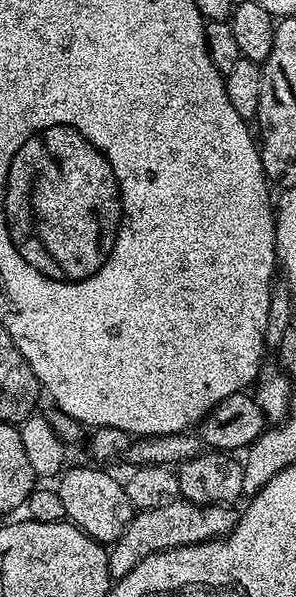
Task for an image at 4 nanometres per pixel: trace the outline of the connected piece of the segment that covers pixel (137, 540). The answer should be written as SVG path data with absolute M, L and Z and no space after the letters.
M179 500L172 504L164 504L164 508L152 508L140 510L134 515L134 519L124 528L124 536L116 540L109 547L108 568L111 579L117 580L128 576L140 560L152 556L156 552L164 552L168 548L180 548L188 544L200 544L210 542L213 538L225 538L234 531L240 514L239 511L224 506L197 506L185 500Z

